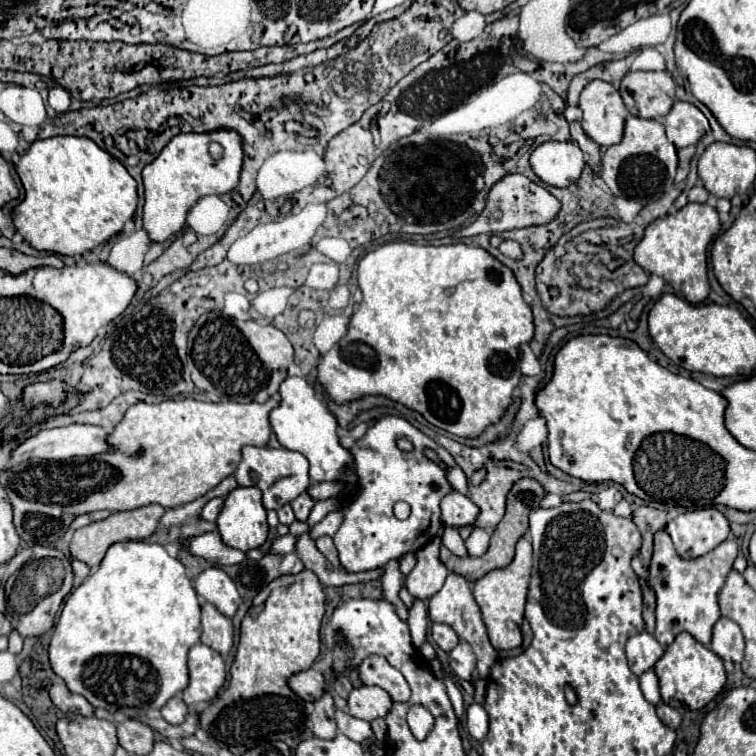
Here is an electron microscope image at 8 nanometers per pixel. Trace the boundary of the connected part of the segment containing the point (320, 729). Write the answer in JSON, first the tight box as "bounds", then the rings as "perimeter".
{"bounds":[312,691,338,739],"perimeter":[[[326,691],[316,703],[314,703],[314,713],[312,713],[312,731],[320,739],[334,739],[338,729],[334,721],[334,701],[330,691]]]}

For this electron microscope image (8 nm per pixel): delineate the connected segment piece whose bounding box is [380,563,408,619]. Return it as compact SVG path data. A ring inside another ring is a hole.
M386 563L384 565L384 575L380 577L380 583L382 583L382 595L384 595L384 599L388 599L390 603L394 603L396 605L396 609L398 609L398 615L402 617L402 619L406 619L406 607L402 605L402 601L400 601L400 597L398 597L398 593L400 593L400 589L404 587L404 575L400 573L400 565L398 563Z

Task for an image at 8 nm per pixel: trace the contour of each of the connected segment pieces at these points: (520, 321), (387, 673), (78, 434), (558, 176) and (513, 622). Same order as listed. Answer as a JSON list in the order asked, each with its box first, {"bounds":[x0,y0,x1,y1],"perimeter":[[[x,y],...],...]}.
[{"bounds":[316,241,534,439],"perimeter":[[[394,241],[394,243],[386,243],[386,245],[370,251],[358,263],[358,283],[360,283],[364,299],[350,317],[348,333],[328,353],[322,355],[322,359],[318,363],[318,371],[316,371],[316,383],[322,385],[322,389],[330,395],[332,401],[336,401],[338,405],[344,405],[344,403],[362,399],[366,395],[382,395],[382,397],[402,403],[408,409],[418,411],[434,427],[444,429],[458,437],[466,437],[466,439],[476,439],[486,427],[490,427],[502,419],[502,415],[514,401],[512,393],[522,379],[522,373],[518,367],[520,345],[530,343],[534,337],[532,311],[530,311],[530,305],[526,305],[522,301],[522,289],[520,289],[520,283],[516,281],[512,269],[508,269],[502,261],[498,261],[486,249],[482,249],[478,245],[454,243],[454,245],[434,247],[434,245],[414,245],[408,241]]]},{"bounds":[358,655,410,703],"perimeter":[[[380,655],[366,657],[360,663],[358,671],[360,671],[360,679],[366,685],[382,687],[392,697],[392,701],[406,703],[410,699],[410,687],[406,683],[404,675],[398,669],[394,669],[384,657],[380,657]]]},{"bounds":[12,425,114,463],"perimeter":[[[68,425],[68,427],[56,427],[56,429],[44,429],[36,437],[26,439],[12,451],[12,463],[22,463],[26,459],[38,457],[46,461],[64,461],[70,457],[92,457],[98,453],[114,451],[114,447],[106,441],[108,433],[102,427],[94,425]]]},{"bounds":[530,141,584,187],"perimeter":[[[548,141],[538,145],[530,155],[532,171],[552,187],[568,187],[576,183],[584,169],[584,155],[572,141]]]},{"bounds":[474,533,532,651],"perimeter":[[[526,533],[518,541],[514,561],[508,567],[494,569],[474,583],[474,599],[484,615],[488,637],[490,637],[490,643],[496,651],[514,649],[514,647],[522,645],[520,623],[524,619],[524,605],[526,605],[526,595],[528,595],[528,585],[530,585],[530,571],[532,571],[532,545],[530,545],[530,535]]]}]

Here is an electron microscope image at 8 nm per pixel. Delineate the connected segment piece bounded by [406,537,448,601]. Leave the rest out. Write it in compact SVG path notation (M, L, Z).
M436 537L426 547L416 551L418 563L406 577L406 589L422 601L430 599L436 591L440 591L448 575L448 569L438 559L438 547L440 547L440 539Z

